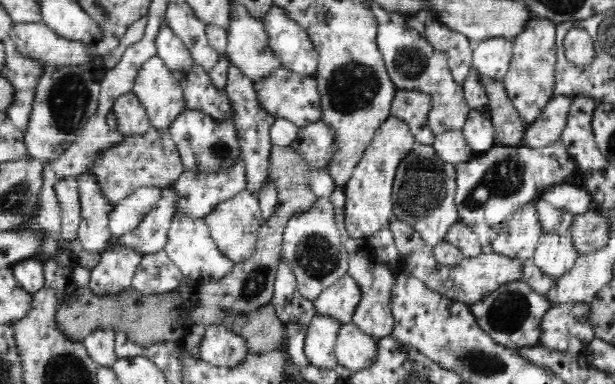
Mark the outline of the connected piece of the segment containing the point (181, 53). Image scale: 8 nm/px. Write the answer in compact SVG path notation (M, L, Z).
M161 22L161 28L155 38L156 55L163 60L169 70L186 76L193 68L195 61L183 41L167 26Z

